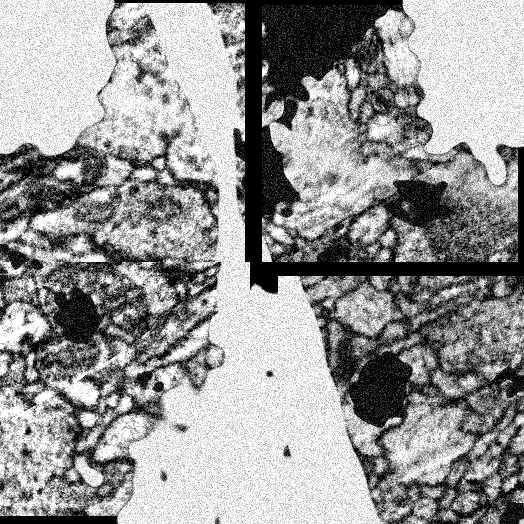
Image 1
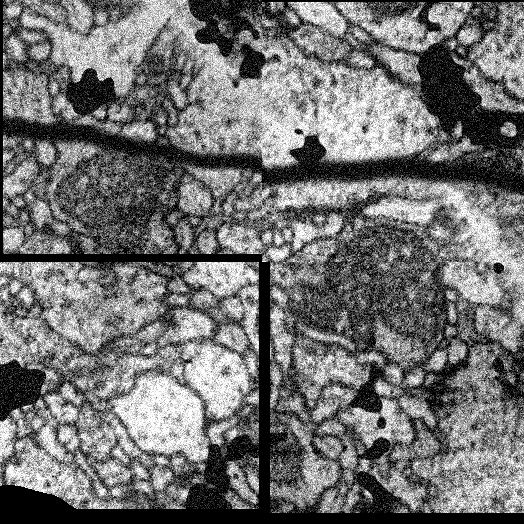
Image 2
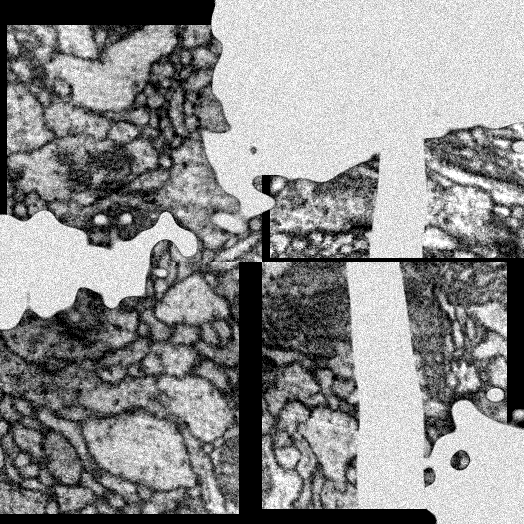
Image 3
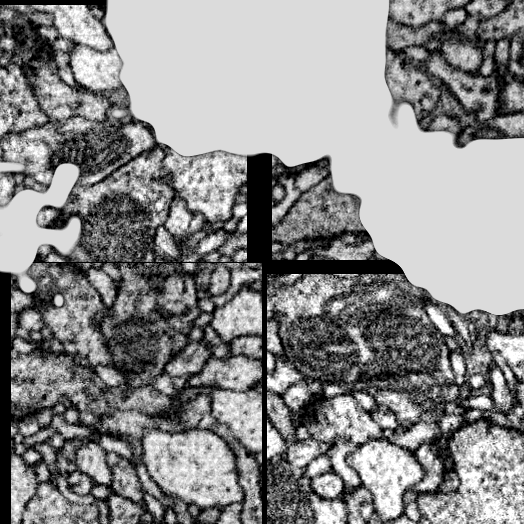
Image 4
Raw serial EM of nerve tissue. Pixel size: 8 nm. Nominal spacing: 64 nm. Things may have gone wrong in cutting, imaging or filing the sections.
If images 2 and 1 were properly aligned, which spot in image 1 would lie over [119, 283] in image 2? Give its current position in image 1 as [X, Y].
[464, 322]

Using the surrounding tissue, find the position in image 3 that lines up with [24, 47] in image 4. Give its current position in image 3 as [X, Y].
[26, 66]

